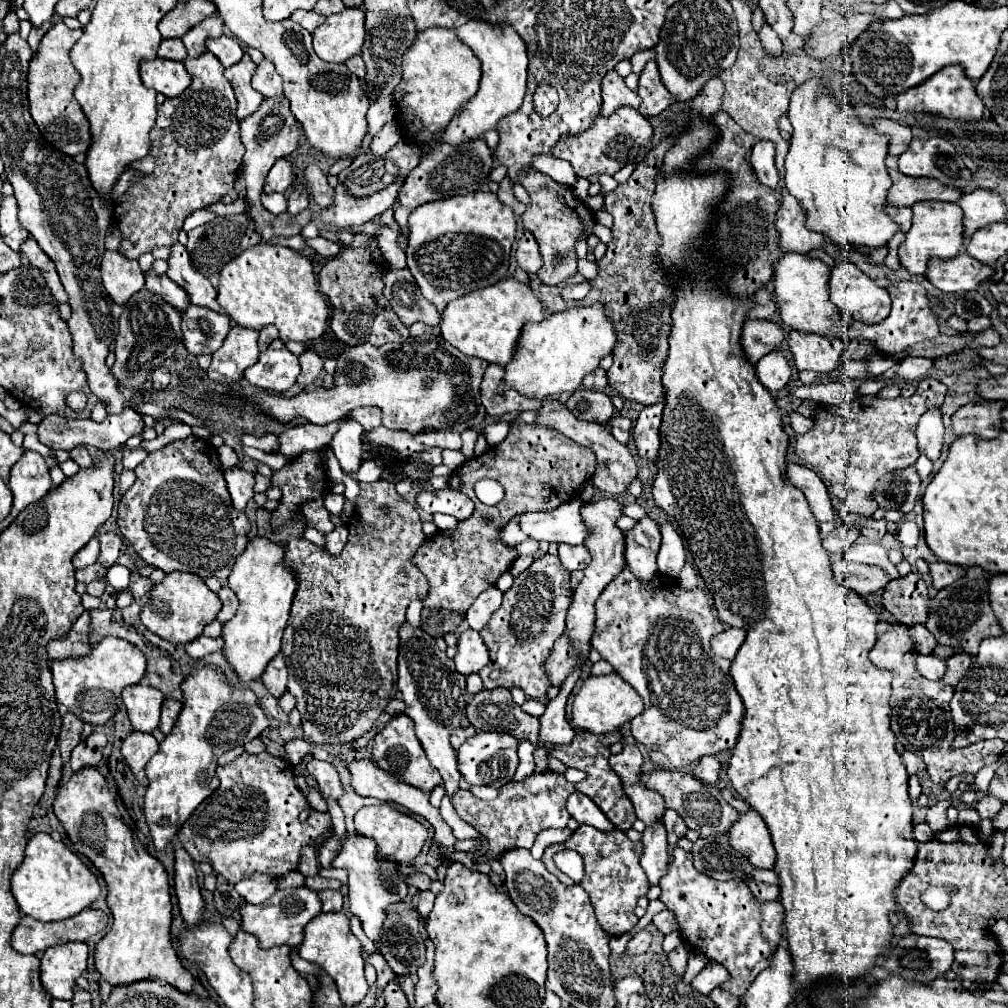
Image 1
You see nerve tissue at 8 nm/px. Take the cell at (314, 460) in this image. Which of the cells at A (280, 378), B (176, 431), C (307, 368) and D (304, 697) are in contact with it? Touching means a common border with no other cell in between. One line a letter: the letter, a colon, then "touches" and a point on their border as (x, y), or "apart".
A: apart
B: apart
C: apart
D: touches (275, 526)

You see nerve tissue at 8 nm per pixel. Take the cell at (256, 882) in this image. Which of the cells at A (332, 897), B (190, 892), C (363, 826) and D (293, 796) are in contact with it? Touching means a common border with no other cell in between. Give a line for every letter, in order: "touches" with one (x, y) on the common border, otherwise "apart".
A: apart
B: apart
C: apart
D: touches (255, 872)

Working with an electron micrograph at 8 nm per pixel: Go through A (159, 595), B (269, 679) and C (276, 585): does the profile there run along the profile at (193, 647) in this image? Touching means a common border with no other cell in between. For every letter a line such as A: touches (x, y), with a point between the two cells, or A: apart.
A: touches (193, 639)
B: apart
C: touches (223, 642)

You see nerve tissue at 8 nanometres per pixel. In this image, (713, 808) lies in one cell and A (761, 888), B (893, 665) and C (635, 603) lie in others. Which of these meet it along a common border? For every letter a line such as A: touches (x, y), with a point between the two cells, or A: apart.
A: apart
B: apart
C: touches (668, 769)

